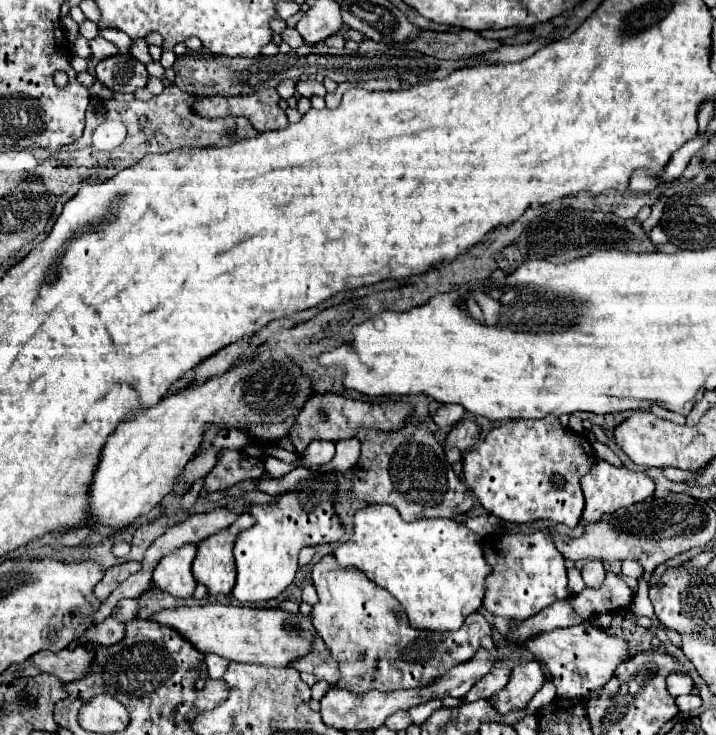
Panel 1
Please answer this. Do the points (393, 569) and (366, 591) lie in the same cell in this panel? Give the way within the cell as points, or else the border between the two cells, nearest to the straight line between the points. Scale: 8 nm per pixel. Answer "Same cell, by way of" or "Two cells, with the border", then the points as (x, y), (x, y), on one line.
Two cells, with the border (334, 555), (341, 566), (358, 568), (371, 582), (388, 590), (398, 600), (398, 605), (402, 606), (402, 611), (406, 614), (406, 619), (411, 626)

